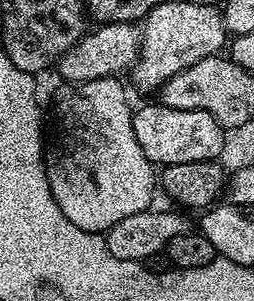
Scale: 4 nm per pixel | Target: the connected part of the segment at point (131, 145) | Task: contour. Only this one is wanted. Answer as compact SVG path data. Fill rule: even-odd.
M104 77L80 82L75 86L67 85L57 99L57 115L63 119L63 123L59 129L59 141L46 158L48 185L63 215L75 227L88 233L108 232L120 219L139 214L153 203L155 169L143 155L143 149L135 136L134 110L129 105L127 93L120 81L117 77Z

